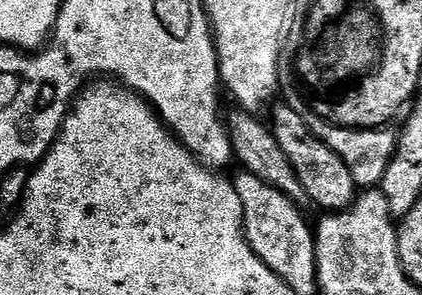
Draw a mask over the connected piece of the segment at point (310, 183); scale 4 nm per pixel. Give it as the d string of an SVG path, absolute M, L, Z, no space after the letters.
M289 107L272 108L271 126L275 141L279 141L283 153L287 153L287 161L291 161L291 169L295 169L295 177L299 177L299 185L307 193L312 206L322 207L322 212L332 213L350 207L359 194L355 177L351 177L351 169L343 165L339 153L335 153L315 133L311 133L311 125L307 125L304 114Z

